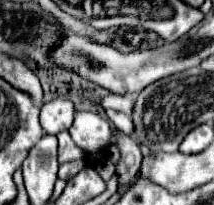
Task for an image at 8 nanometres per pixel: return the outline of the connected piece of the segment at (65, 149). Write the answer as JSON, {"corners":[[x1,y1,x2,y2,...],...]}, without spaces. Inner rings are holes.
{"corners":[[68,131,59,132,57,134,58,140,58,162,59,164,65,164,65,162,71,162,71,160,79,160,79,158,85,158,85,152,71,140]]}

